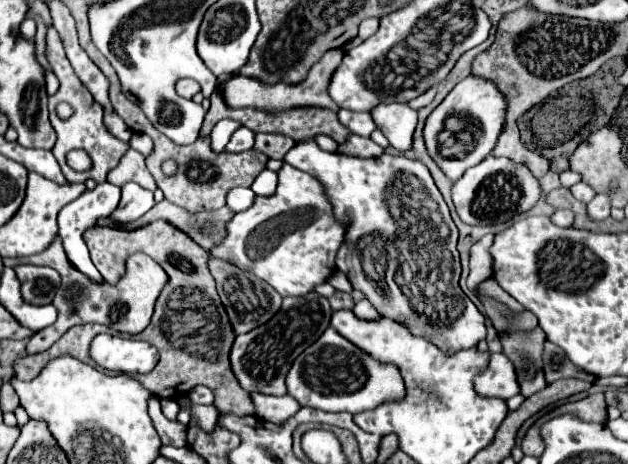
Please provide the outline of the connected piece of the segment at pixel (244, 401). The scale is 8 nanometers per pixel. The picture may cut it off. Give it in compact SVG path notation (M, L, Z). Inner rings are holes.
M155 221L131 231L91 227L83 237L89 247L93 265L111 285L115 285L115 281L121 279L125 259L135 251L143 251L149 257L153 257L169 275L169 281L157 299L149 327L143 333L135 335L137 339L155 345L161 359L151 373L135 375L135 379L161 399L181 397L195 385L205 385L215 395L213 405L217 407L219 417L227 413L243 417L255 415L255 405L251 401L251 395L239 385L239 381L231 371L229 353L235 341L235 331L215 291L215 279L211 277L207 267L209 253L199 249L193 239L183 235L183 231L163 221Z

